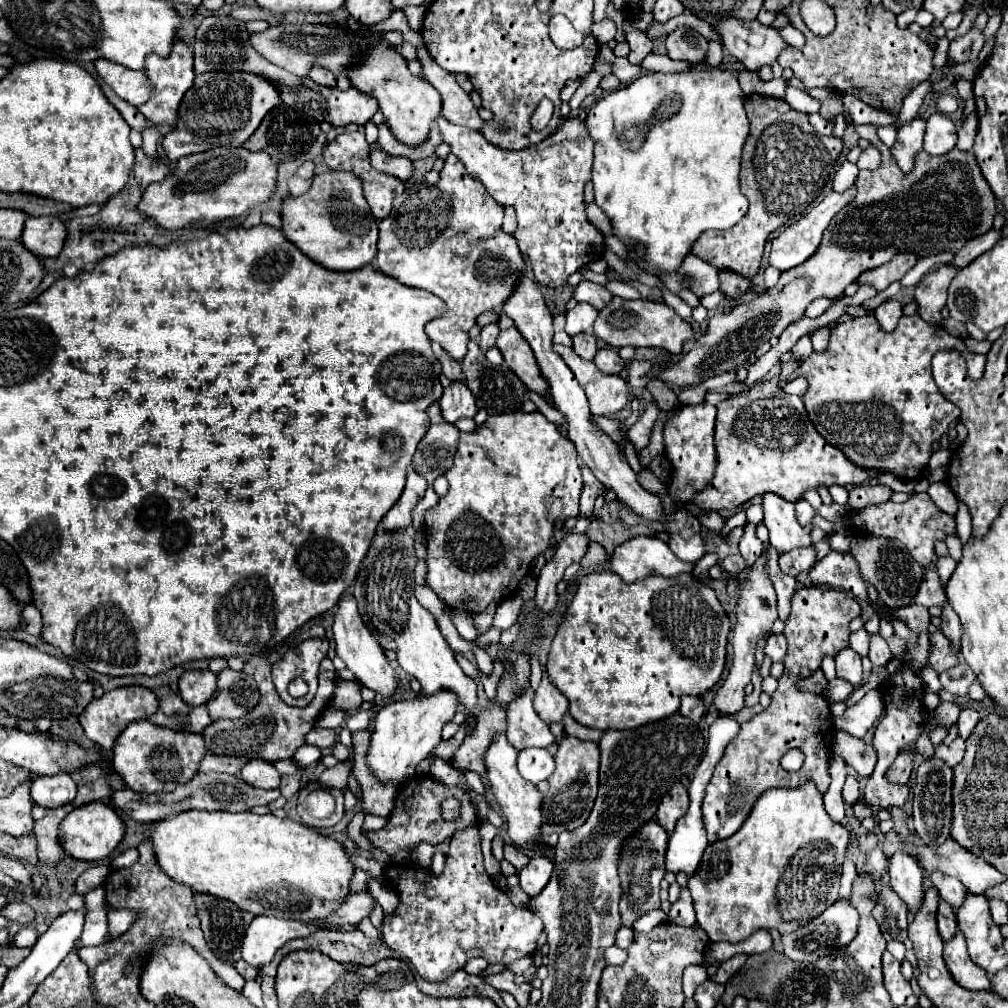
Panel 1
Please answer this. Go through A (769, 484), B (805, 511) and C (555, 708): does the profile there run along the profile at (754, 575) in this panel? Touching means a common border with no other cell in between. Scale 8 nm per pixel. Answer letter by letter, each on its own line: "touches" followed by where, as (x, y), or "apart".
A: apart
B: apart
C: apart

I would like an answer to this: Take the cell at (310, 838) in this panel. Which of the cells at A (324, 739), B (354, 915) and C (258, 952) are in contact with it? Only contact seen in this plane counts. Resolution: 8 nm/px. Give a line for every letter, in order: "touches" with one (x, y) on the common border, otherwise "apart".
A: apart
B: touches (336, 909)
C: touches (286, 918)

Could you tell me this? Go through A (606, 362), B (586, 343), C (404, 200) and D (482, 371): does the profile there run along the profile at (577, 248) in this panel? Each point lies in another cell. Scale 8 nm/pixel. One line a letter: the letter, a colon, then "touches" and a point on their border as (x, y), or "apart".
A: apart
B: apart
C: touches (477, 178)
D: apart

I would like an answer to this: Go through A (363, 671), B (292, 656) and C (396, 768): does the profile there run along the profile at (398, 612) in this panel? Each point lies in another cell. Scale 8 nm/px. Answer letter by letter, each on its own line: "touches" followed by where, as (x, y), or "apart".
A: touches (364, 621)
B: apart
C: touches (445, 688)

